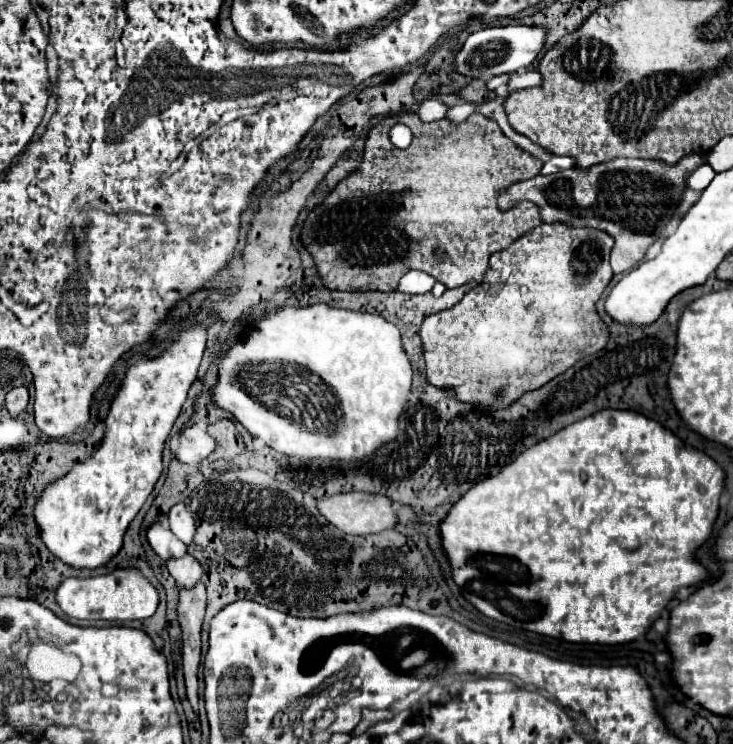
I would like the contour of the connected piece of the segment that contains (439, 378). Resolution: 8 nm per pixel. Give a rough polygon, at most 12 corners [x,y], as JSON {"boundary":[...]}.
{"boundary":[[540,225],[420,329],[428,381],[502,409],[590,353],[606,231]]}

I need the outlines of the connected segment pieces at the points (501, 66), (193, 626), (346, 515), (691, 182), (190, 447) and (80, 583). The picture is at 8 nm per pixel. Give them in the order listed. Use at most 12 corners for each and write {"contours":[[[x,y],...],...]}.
{"contours":[[[488,27],[456,55],[466,77],[512,73],[544,53],[546,27]],[[206,589],[180,591],[188,701],[198,713],[198,667]],[[372,493],[318,499],[332,525],[350,535],[396,529],[394,501]],[[708,163],[690,177],[688,187],[702,191],[716,175]],[[200,427],[180,435],[176,457],[182,463],[202,463],[218,441]],[[136,567],[68,577],[56,603],[68,617],[148,619],[156,587]]]}

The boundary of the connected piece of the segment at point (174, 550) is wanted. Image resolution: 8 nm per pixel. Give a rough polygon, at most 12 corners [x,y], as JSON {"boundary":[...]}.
{"boundary":[[154,523],[148,543],[166,559],[186,555],[186,545],[168,527]]}

